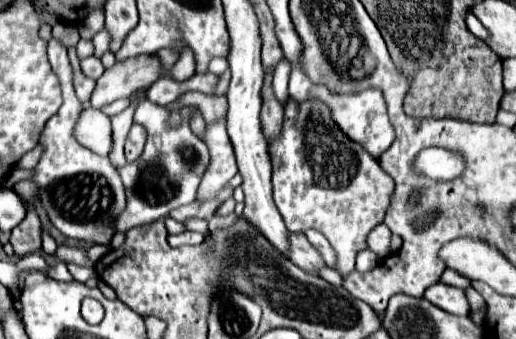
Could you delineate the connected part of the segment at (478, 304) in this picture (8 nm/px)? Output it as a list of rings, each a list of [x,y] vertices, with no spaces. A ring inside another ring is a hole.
[[[474,287],[464,289],[464,293],[466,293],[466,299],[468,299],[468,303],[470,303],[470,315],[484,309],[484,299],[482,299],[482,295],[480,295]]]

